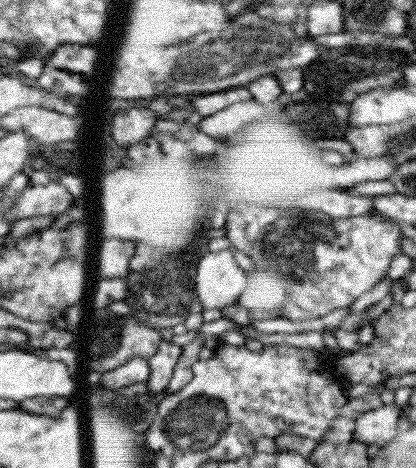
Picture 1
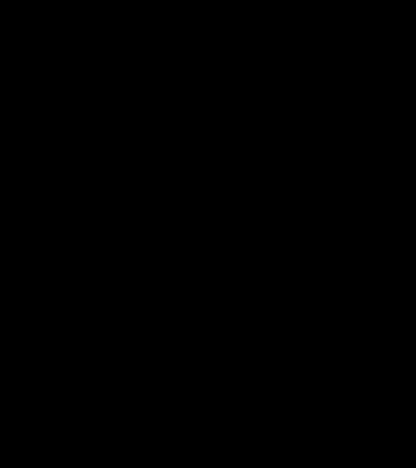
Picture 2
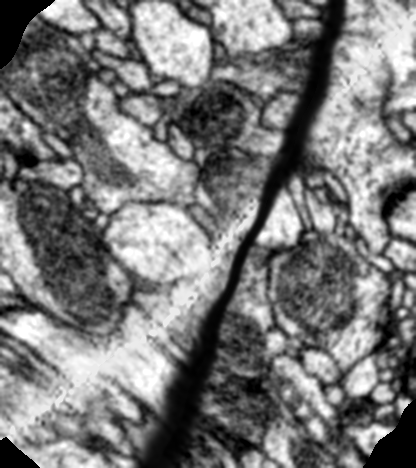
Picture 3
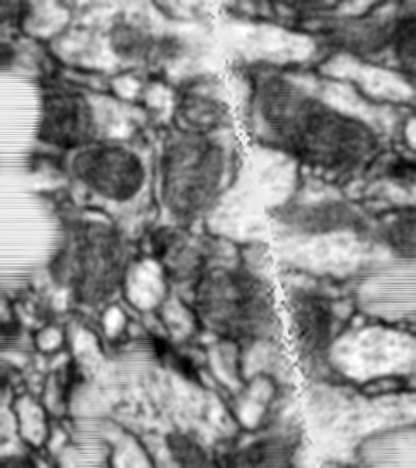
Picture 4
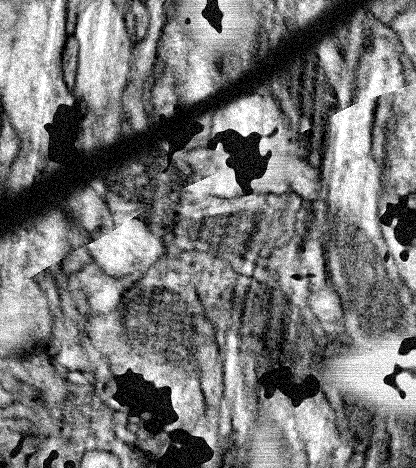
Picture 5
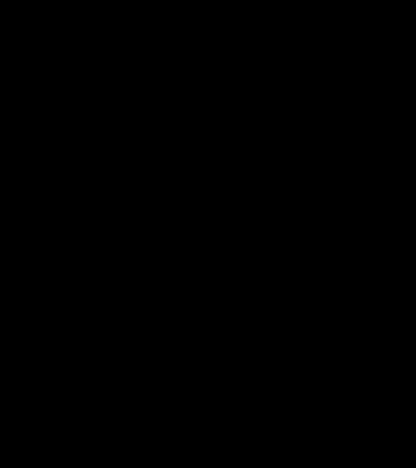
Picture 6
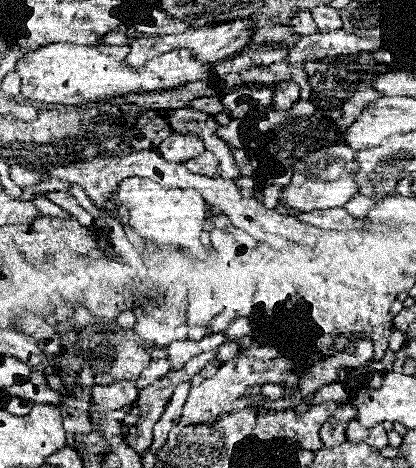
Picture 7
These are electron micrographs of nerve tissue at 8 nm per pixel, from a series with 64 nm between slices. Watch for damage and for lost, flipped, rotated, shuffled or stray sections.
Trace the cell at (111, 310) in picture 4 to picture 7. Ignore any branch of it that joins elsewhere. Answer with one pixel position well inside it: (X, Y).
(273, 286)

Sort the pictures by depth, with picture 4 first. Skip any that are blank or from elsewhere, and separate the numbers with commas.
4, 3, 5, 1, 7

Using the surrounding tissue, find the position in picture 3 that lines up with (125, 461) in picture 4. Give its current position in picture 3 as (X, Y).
(407, 100)

